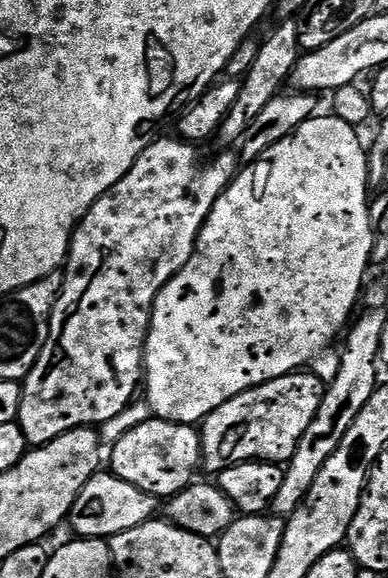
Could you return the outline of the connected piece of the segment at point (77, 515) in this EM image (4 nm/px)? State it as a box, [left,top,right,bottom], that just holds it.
[67,470,158,540]

